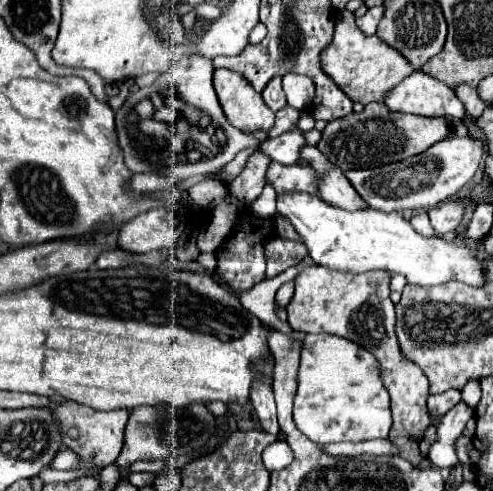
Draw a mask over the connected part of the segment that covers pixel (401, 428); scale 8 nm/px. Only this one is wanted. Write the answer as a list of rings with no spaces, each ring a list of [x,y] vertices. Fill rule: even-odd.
[[[309,265],[301,269],[301,273],[295,279],[295,297],[287,305],[287,315],[289,315],[289,325],[295,331],[303,333],[331,333],[343,339],[349,339],[369,353],[375,355],[379,363],[379,375],[385,385],[385,389],[391,395],[391,411],[393,411],[393,427],[389,433],[389,441],[395,443],[401,451],[401,457],[407,461],[413,461],[413,465],[421,465],[427,459],[429,445],[437,437],[437,417],[431,417],[427,411],[427,397],[429,397],[429,383],[425,381],[425,375],[417,365],[411,361],[405,361],[401,357],[397,337],[395,337],[395,305],[389,299],[389,273],[373,271],[373,273],[363,273],[361,277],[345,277],[343,273],[333,273],[331,269],[325,269],[321,265]]]

